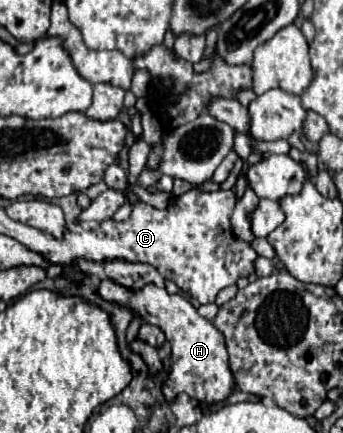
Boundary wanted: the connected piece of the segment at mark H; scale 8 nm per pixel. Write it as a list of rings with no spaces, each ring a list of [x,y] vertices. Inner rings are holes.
[[[110,279],[102,281],[100,295],[108,301],[116,301],[132,309],[144,321],[158,325],[164,331],[168,343],[172,345],[172,369],[162,385],[162,393],[168,403],[174,403],[180,393],[190,395],[190,399],[196,399],[200,405],[214,405],[230,397],[236,387],[236,381],[228,365],[224,335],[212,325],[212,321],[198,315],[198,311],[186,297],[170,295],[166,289],[160,289],[156,285],[146,285],[146,289],[132,293]]]

